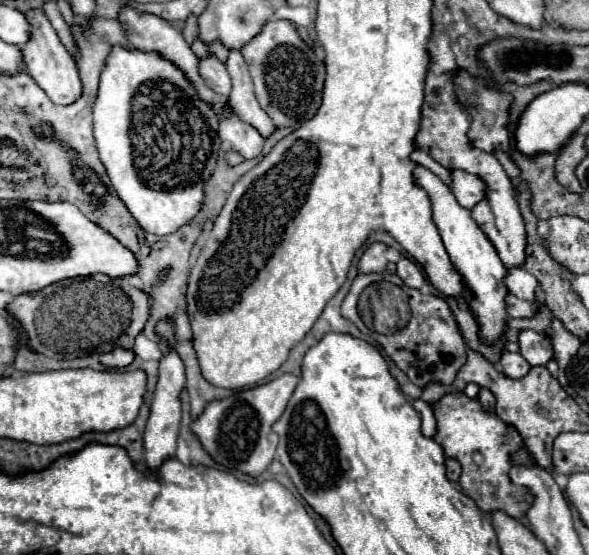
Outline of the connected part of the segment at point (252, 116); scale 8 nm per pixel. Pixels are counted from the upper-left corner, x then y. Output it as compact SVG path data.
M229 52L227 70L229 70L229 76L233 80L233 90L229 96L231 106L235 108L239 118L243 122L251 124L253 128L257 128L263 138L269 136L275 130L275 124L267 116L267 112L263 112L263 108L259 106L259 102L255 98L249 68L247 68L247 62L243 60L241 52Z

